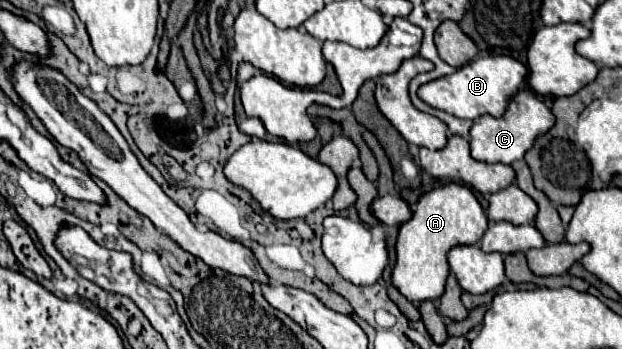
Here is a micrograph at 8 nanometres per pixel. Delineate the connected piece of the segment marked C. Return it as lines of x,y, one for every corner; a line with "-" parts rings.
519,89
511,99
509,105
505,109
505,113
495,119
489,115
481,115
479,119
473,121
473,127
469,131
469,145
471,145
471,157
483,163
515,163
519,159
523,159
525,151
533,145
535,137
539,133
545,133
547,129
551,129
555,123
553,113
545,107
545,103
533,95
531,91

